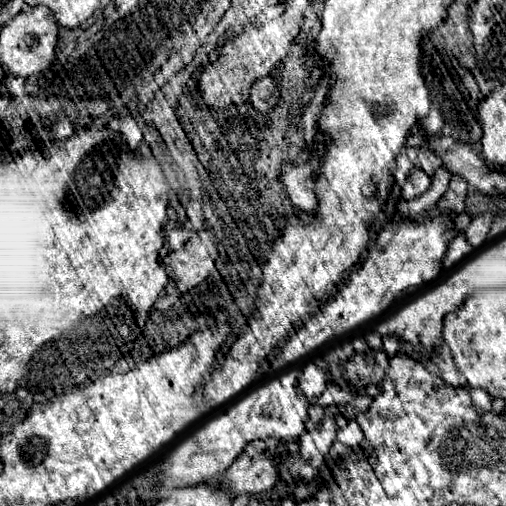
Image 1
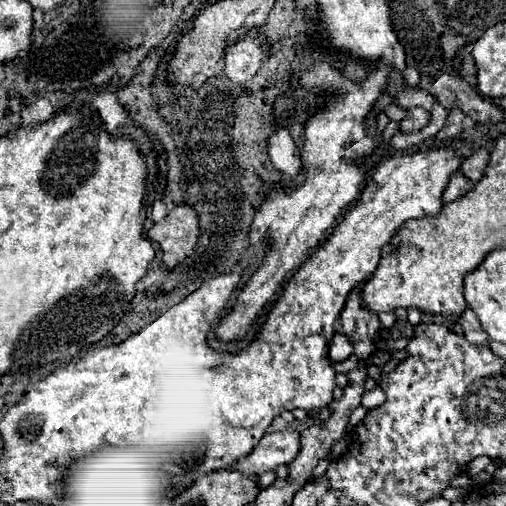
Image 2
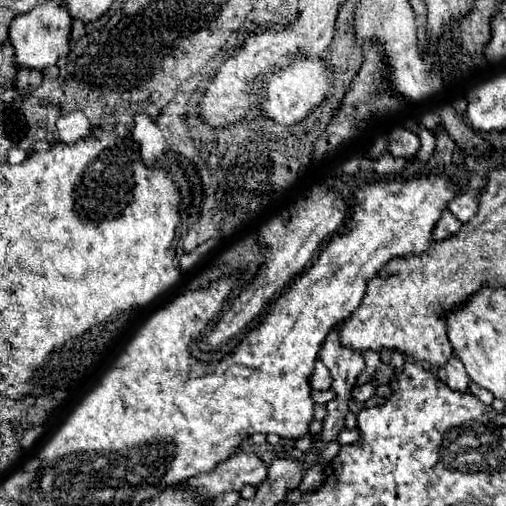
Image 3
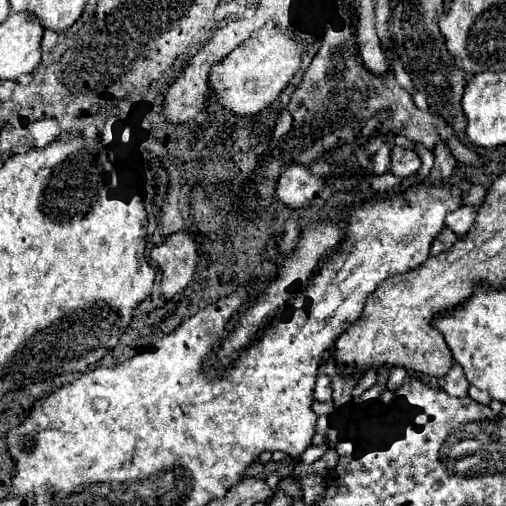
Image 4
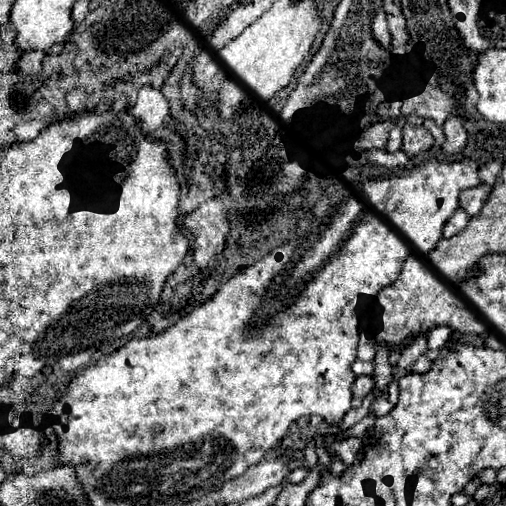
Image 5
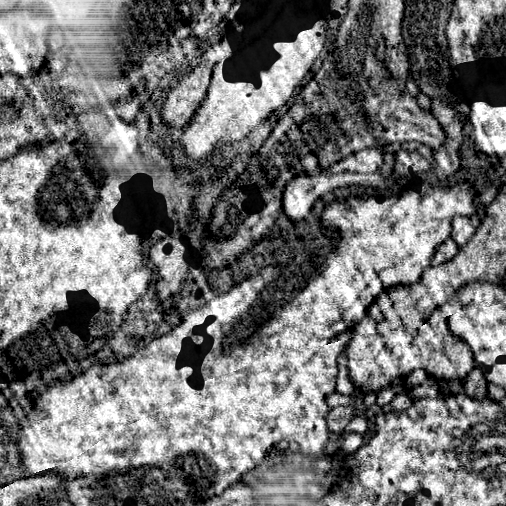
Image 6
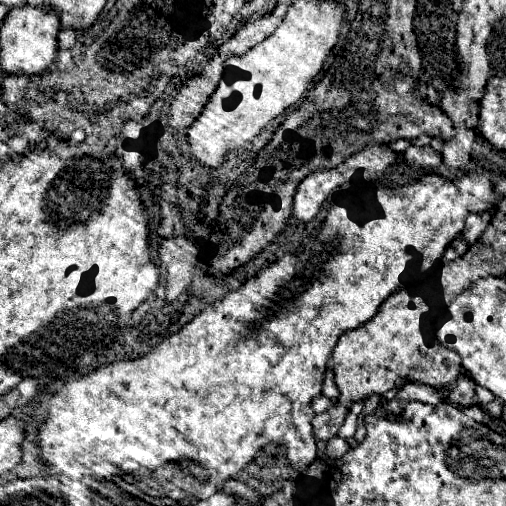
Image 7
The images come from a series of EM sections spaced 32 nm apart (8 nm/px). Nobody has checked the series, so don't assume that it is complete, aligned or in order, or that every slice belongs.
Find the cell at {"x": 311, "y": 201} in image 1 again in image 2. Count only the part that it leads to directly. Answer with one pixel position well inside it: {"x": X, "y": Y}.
{"x": 285, "y": 156}

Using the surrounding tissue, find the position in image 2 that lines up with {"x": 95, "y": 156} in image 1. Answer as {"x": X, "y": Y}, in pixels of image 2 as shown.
{"x": 75, "y": 131}

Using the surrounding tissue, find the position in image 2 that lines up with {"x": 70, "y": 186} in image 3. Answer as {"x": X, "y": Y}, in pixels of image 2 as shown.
{"x": 34, "y": 170}

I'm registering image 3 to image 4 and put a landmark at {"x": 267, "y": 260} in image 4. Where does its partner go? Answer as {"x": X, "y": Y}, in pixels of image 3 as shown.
{"x": 266, "y": 237}

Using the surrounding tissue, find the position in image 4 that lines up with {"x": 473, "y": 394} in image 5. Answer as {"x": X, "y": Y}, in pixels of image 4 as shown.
{"x": 430, "y": 439}

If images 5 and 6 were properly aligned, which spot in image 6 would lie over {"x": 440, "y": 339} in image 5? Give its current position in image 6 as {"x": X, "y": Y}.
{"x": 418, "y": 379}

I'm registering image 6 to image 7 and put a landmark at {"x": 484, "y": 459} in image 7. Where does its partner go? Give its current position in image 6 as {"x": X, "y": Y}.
{"x": 495, "y": 455}

